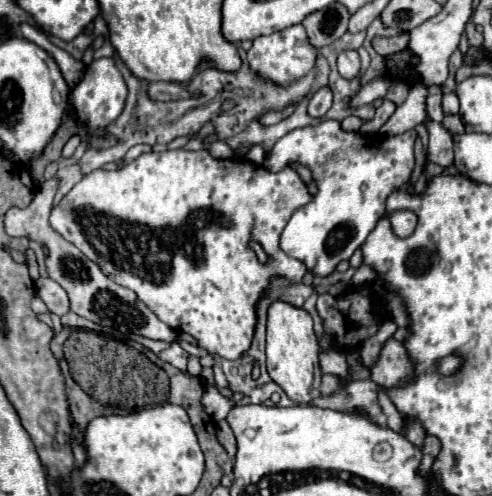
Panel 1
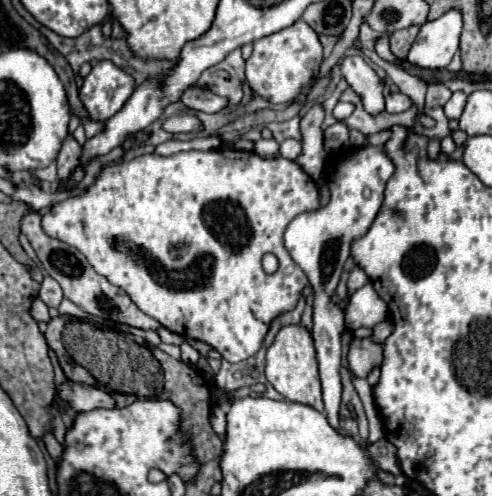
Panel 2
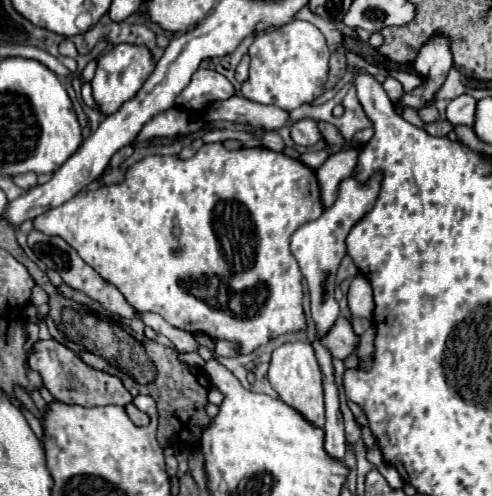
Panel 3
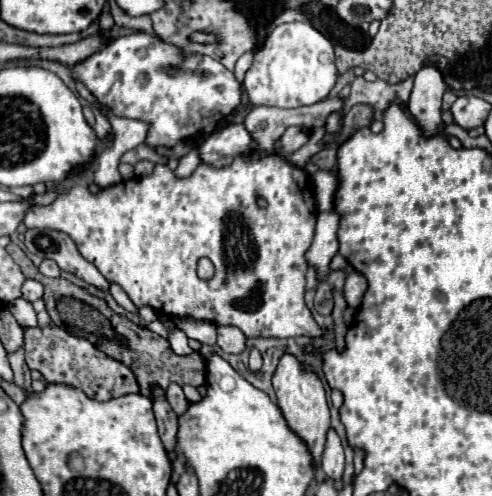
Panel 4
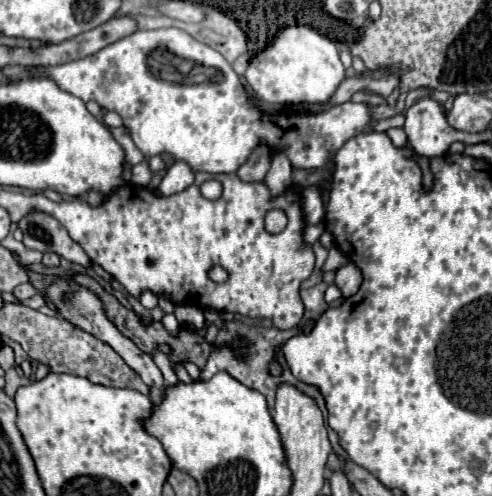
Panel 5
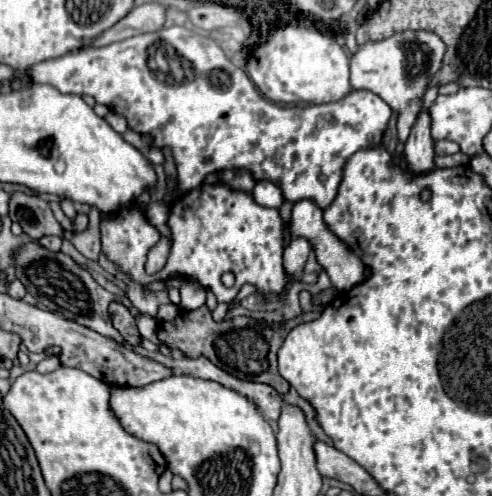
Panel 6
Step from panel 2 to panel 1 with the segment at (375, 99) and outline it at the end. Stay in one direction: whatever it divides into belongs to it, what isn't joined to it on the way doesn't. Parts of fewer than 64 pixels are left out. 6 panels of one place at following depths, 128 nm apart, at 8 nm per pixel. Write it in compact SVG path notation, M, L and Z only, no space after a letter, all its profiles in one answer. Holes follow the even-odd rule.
M346 50L338 56L338 72L342 74L342 78L356 78L360 74L360 58L356 50Z

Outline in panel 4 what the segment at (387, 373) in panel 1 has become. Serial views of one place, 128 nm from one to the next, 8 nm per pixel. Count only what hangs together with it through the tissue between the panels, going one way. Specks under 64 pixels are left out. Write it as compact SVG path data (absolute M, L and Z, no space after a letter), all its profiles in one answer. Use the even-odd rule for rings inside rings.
M238 156L232 166L228 168L212 168L208 164L198 164L198 168L194 170L194 174L190 178L180 178L176 180L174 172L170 168L166 168L164 164L158 164L154 168L154 172L150 176L144 178L132 178L132 180L124 180L120 184L114 184L110 188L104 188L98 194L90 194L88 186L84 182L76 182L68 192L58 194L56 200L52 204L46 206L30 206L30 210L26 212L26 222L34 222L36 228L52 228L52 230L60 230L70 234L70 238L76 242L80 254L92 262L100 274L108 280L108 282L116 282L122 286L122 290L130 296L130 300L136 304L136 308L142 306L152 306L156 312L168 314L168 316L182 316L182 318L194 318L194 320L208 320L214 324L226 324L226 326L238 326L246 338L256 338L256 336L274 336L274 338L290 338L290 336L322 336L322 328L314 322L310 310L304 304L304 284L306 284L306 270L308 270L308 262L304 258L304 254L308 252L310 244L312 244L312 236L314 236L314 226L316 226L316 204L314 204L314 192L312 192L312 180L308 178L308 174L302 168L294 168L290 162L286 162L280 156ZM260 194L266 198L268 206L266 208L258 208L254 196ZM206 256L214 262L216 266L216 274L212 280L200 280L196 276L196 264L198 260Z

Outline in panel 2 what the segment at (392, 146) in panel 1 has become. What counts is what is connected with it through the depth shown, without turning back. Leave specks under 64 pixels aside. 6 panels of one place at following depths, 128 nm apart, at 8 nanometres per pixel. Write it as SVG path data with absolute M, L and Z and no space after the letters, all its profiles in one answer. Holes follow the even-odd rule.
M284 140L280 144L280 154L284 158L298 158L300 152L302 152L302 148L300 148L300 142L298 140ZM382 146L374 148L360 148L358 152L340 154L334 162L336 172L332 174L332 166L328 172L328 186L330 186L330 202L316 210L316 212L304 212L296 216L284 234L286 250L290 252L292 260L304 270L308 276L312 290L314 290L314 348L318 358L318 370L322 380L322 398L326 408L326 418L332 428L340 428L340 364L342 364L342 340L340 334L344 330L344 312L332 304L334 290L338 286L342 266L346 258L350 256L350 244L352 240L360 238L370 224L374 222L382 198L384 198L384 186L388 178L394 174L394 164L384 154Z

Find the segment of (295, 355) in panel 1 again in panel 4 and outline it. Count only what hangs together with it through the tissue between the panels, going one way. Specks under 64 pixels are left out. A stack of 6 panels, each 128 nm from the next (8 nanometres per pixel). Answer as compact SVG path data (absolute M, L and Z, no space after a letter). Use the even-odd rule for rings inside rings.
M284 354L280 358L276 372L274 372L272 384L276 390L276 404L278 404L284 420L286 420L286 424L300 440L304 440L304 444L308 446L308 452L312 454L314 468L318 470L320 460L322 460L322 452L326 446L326 432L330 428L330 412L328 412L328 402L326 402L322 382L318 380L316 374L306 372L304 366L294 356Z

